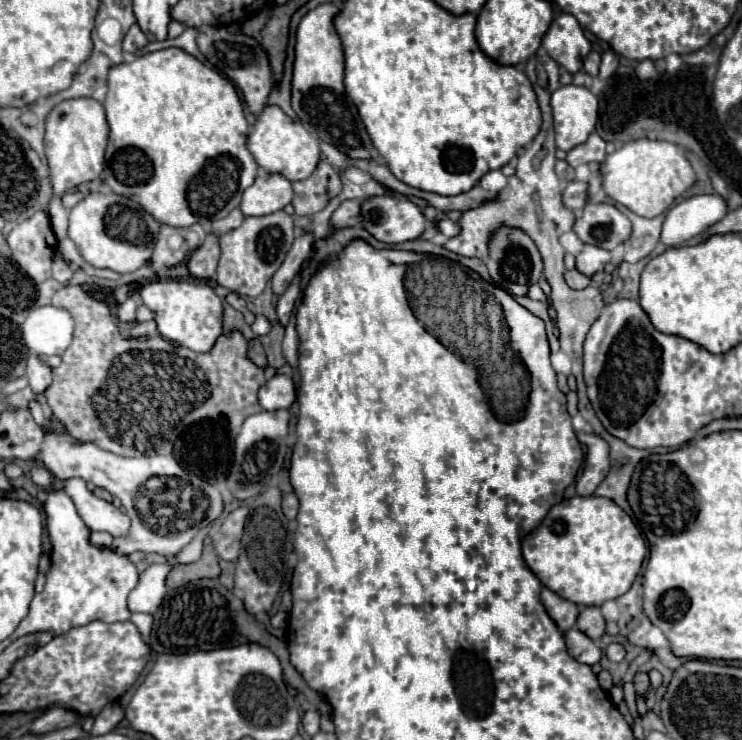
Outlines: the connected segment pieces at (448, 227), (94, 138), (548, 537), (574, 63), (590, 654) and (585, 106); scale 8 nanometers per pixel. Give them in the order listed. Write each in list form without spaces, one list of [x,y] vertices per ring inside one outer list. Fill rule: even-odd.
[[[442,219],[442,221],[438,223],[438,229],[440,229],[446,237],[456,237],[456,235],[462,231],[462,227],[460,227],[456,221],[450,221],[450,219]]]
[[[80,97],[58,103],[46,115],[46,159],[50,167],[50,181],[54,195],[62,195],[78,187],[80,183],[94,181],[104,169],[104,147],[108,143],[108,123],[104,119],[104,107],[96,99]]]
[[[572,497],[548,511],[542,523],[524,537],[524,561],[536,573],[536,577],[562,599],[576,605],[602,605],[604,601],[624,595],[634,583],[646,555],[646,543],[634,525],[634,521],[604,497]]]
[[[560,13],[544,35],[542,47],[558,65],[574,75],[582,69],[582,61],[590,51],[590,41],[584,37],[574,15]]]
[[[572,627],[570,631],[564,633],[564,641],[566,641],[566,649],[568,649],[570,657],[574,657],[576,661],[580,661],[584,665],[594,665],[602,657],[600,647],[592,639],[588,639],[582,631],[578,631],[576,627]]]
[[[564,85],[550,97],[556,145],[570,151],[582,145],[594,131],[598,121],[598,99],[590,89],[578,85]]]

